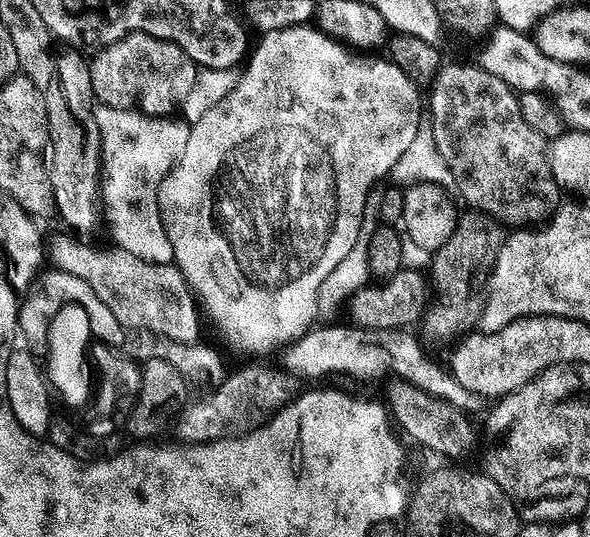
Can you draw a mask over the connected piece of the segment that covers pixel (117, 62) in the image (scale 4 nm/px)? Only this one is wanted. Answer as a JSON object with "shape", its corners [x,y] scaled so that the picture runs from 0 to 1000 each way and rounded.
{"shape":[[[222,60],[208,74],[198,74],[195,82],[183,82],[164,99],[161,112],[151,114],[153,143],[156,145],[156,168],[159,184],[168,196],[181,201],[202,201],[203,205],[232,205],[246,216],[286,218],[290,212],[314,196],[319,175],[325,175],[325,160],[332,153],[339,132],[334,119],[305,86],[298,86],[288,74],[273,74],[254,67],[249,60]]]}

